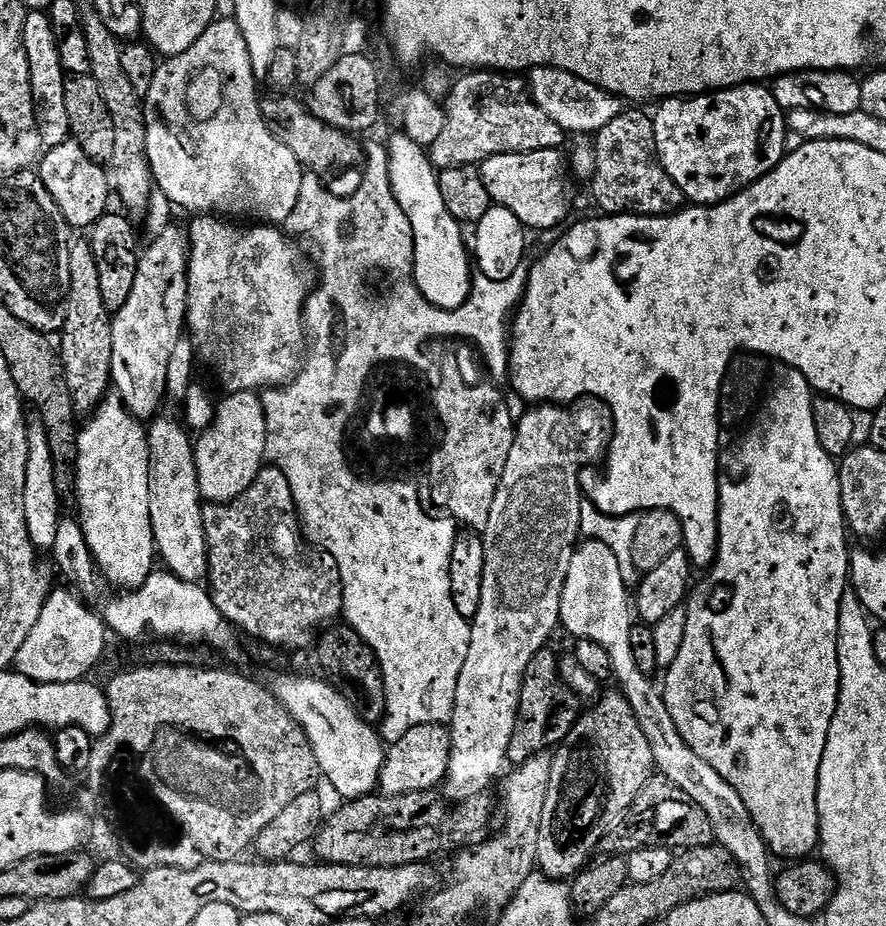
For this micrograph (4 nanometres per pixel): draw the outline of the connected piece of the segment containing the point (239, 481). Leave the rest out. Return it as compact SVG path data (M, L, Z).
M228 392L225 400L215 405L212 424L199 433L195 441L198 486L201 497L213 504L226 504L240 497L256 481L260 469L265 467L266 414L256 392Z

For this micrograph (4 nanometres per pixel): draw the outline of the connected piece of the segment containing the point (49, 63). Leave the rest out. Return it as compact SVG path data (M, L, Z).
M32 10L24 18L24 45L30 62L30 86L36 103L36 119L40 147L47 150L62 146L72 135L70 114L66 110L66 86L68 80L60 57L60 44L54 34L51 15L44 10Z

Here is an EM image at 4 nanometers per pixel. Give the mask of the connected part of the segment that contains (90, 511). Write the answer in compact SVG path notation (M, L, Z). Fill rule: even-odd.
M112 394L105 399L102 407L91 417L92 420L85 428L79 429L76 438L76 459L74 461L74 496L80 499L80 515L78 515L78 521L81 530L83 530L86 538L86 542L89 544L89 550L93 554L93 558L96 560L96 567L99 575L104 580L108 579L110 583L117 584L117 589L131 590L134 588L140 588L146 582L146 578L154 571L154 565L152 563L158 560L158 553L155 544L154 534L151 528L150 518L150 458L148 457L148 433L145 425L141 423L137 417L133 416L128 411L123 399L119 395Z

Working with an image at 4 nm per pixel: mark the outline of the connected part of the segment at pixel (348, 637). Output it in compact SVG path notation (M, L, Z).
M336 622L319 633L315 648L321 666L328 671L327 679L335 684L369 721L379 721L386 712L384 675L380 673L376 656L364 639L353 628L348 627L347 623Z

